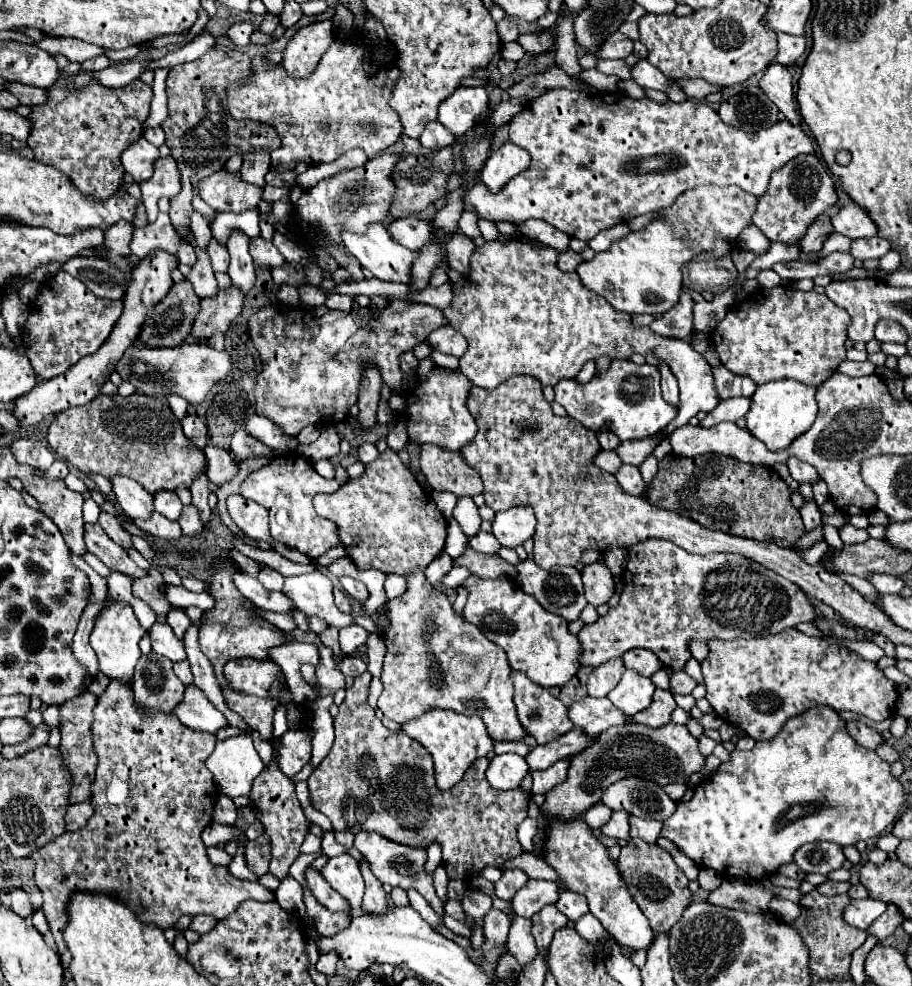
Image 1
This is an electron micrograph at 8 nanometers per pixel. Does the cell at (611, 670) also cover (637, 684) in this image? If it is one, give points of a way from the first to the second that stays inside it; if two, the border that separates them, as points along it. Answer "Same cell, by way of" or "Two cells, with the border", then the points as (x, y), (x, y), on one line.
Two cells, with the border (607, 697), (608, 693), (620, 683), (622, 675), (627, 668)

